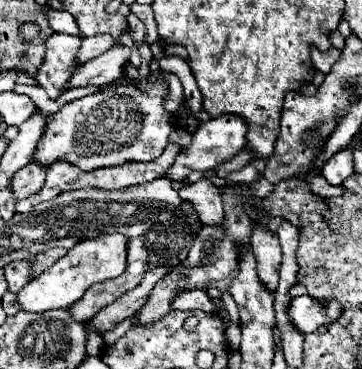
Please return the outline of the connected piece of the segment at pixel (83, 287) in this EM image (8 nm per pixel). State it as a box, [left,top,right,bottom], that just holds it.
[17,233,127,313]

